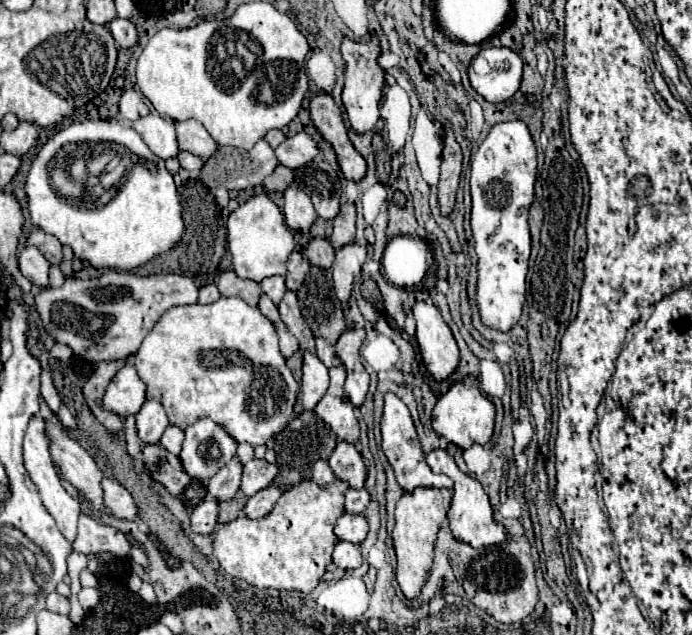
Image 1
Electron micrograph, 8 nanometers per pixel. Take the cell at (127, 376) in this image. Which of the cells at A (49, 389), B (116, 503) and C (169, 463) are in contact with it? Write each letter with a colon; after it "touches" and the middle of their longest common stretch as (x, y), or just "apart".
A: apart
B: apart
C: apart

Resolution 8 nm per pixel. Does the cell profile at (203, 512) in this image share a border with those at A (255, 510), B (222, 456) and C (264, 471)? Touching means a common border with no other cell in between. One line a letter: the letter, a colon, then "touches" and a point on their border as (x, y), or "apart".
A: apart
B: apart
C: apart

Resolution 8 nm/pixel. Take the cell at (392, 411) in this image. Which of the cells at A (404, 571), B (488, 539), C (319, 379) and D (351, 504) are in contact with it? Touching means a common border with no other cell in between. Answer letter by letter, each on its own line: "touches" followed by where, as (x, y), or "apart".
A: touches (429, 486)
B: touches (439, 472)
C: apart
D: apart

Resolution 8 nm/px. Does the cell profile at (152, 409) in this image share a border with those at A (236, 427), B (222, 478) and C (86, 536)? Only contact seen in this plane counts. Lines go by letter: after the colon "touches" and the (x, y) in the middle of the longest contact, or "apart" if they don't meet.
A: touches (163, 407)
B: apart
C: apart

